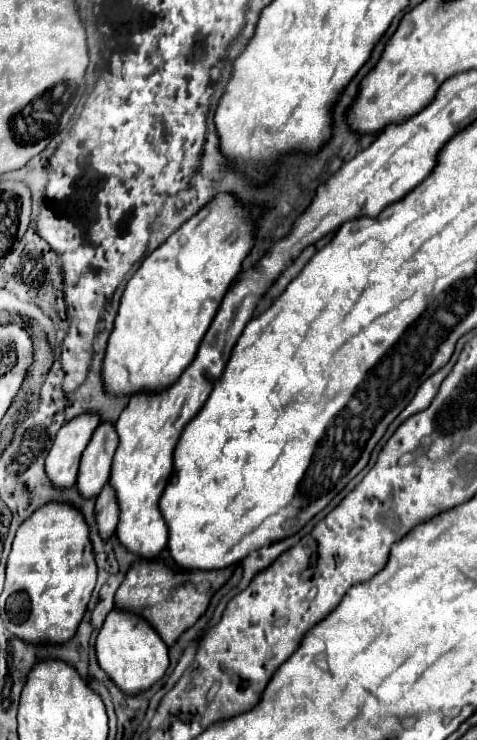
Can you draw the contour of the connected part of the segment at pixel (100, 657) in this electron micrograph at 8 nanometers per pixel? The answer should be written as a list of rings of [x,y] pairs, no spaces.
[[[113,609],[95,643],[97,651],[97,661],[99,667],[109,675],[109,679],[125,693],[125,695],[139,695],[147,691],[155,681],[159,681],[167,667],[169,667],[169,657],[167,657],[167,645],[161,641],[161,637],[155,633],[155,629],[143,621],[137,615],[123,613]]]

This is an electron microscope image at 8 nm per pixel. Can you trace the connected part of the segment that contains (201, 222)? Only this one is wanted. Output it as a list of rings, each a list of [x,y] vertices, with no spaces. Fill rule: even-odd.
[[[221,195],[143,259],[123,291],[115,327],[107,341],[101,365],[107,395],[161,393],[179,379],[195,359],[197,347],[251,245],[249,209],[241,207],[231,195]]]

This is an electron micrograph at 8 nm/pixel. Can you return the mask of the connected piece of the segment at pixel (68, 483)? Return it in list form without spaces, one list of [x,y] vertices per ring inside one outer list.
[[[85,413],[59,429],[57,439],[45,459],[45,471],[55,489],[69,489],[75,485],[79,459],[97,425],[97,415]]]

